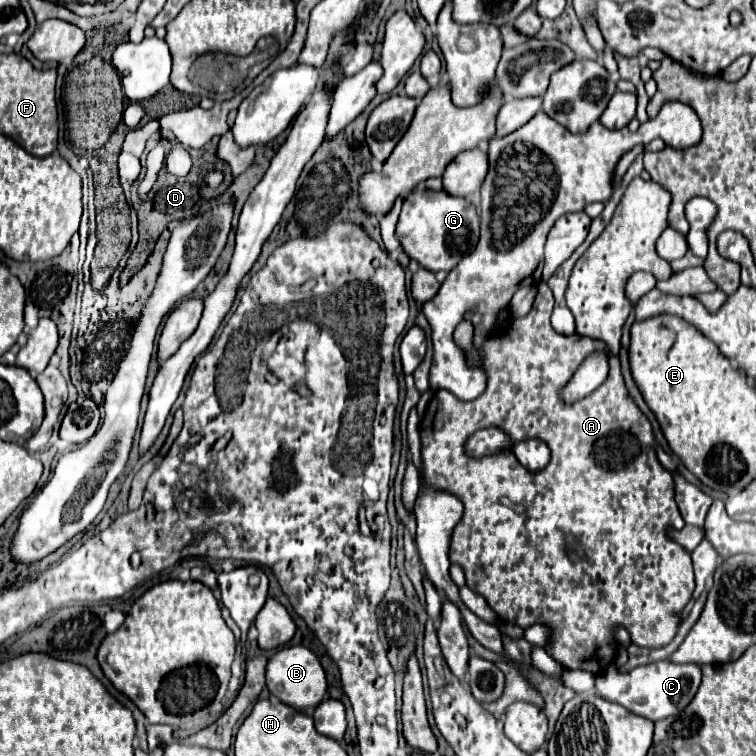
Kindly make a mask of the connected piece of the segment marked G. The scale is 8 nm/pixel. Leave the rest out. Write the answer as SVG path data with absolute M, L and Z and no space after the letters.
M418 187L402 205L402 213L396 227L396 237L406 255L418 261L422 267L436 271L450 271L462 257L470 255L476 247L480 233L480 217L476 207L462 199L452 197L446 191L432 191Z

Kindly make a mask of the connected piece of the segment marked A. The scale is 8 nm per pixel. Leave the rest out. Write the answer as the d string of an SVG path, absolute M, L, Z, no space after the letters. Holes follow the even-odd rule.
M540 283L536 301L532 311L522 317L516 319L508 331L490 335L484 341L482 349L476 349L473 345L473 327L468 321L462 321L454 331L453 338L455 343L466 352L468 363L475 364L484 369L488 383L486 383L486 391L474 399L474 401L460 401L456 399L452 393L448 391L436 391L430 407L426 409L426 415L422 419L420 425L420 439L422 439L422 461L424 461L424 481L428 481L428 485L448 491L452 495L456 495L462 503L464 503L464 517L462 521L456 525L454 535L452 535L452 547L450 547L450 561L458 563L464 567L466 573L466 585L470 589L474 589L476 593L484 595L486 601L490 603L490 607L498 613L500 621L504 623L514 623L518 627L530 627L536 623L548 625L550 627L550 643L548 643L548 655L558 661L562 667L566 669L582 669L582 671L590 671L592 675L600 675L616 657L618 645L614 639L614 629L616 627L624 627L630 637L632 643L640 645L640 647L664 647L668 645L676 631L678 631L678 613L686 607L686 603L690 601L688 591L694 591L694 573L692 573L692 559L690 553L684 551L682 545L678 545L676 541L666 541L666 527L674 527L676 531L680 531L684 527L684 519L680 517L680 511L676 509L676 501L674 501L674 481L672 475L660 465L656 451L654 451L654 435L652 435L652 425L650 421L644 417L644 413L638 409L638 405L632 401L626 385L624 385L624 377L620 373L620 361L618 357L610 357L610 373L606 383L602 383L594 393L590 393L588 397L584 397L582 401L576 401L572 405L564 405L558 397L560 389L566 385L568 377L574 375L576 367L582 363L582 359L592 353L598 347L598 341L594 343L588 337L580 337L580 335L570 335L564 337L560 333L556 333L550 325L550 315L554 309L554 297L552 291L546 283ZM486 427L500 427L504 429L510 437L518 439L524 435L542 439L548 443L550 451L552 451L552 459L546 465L546 469L542 471L528 471L522 465L518 465L518 459L512 453L498 453L492 457L484 457L484 459L472 459L464 455L464 443L466 439L478 431L478 429L486 429Z

